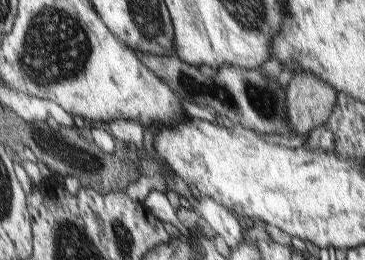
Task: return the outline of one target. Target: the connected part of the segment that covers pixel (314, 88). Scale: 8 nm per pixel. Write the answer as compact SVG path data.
M292 74L286 89L287 120L292 134L309 136L319 126L327 126L337 104L337 93L315 74Z

